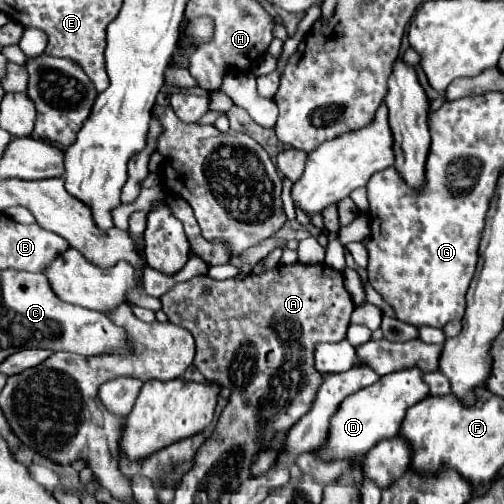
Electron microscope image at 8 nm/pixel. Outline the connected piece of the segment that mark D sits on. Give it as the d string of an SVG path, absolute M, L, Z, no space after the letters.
M409 368L379 378L375 384L343 400L337 414L331 418L331 432L321 452L325 452L325 456L341 456L341 458L369 452L377 442L397 436L405 412L427 396L429 396L429 386L425 384L423 372L419 368Z

